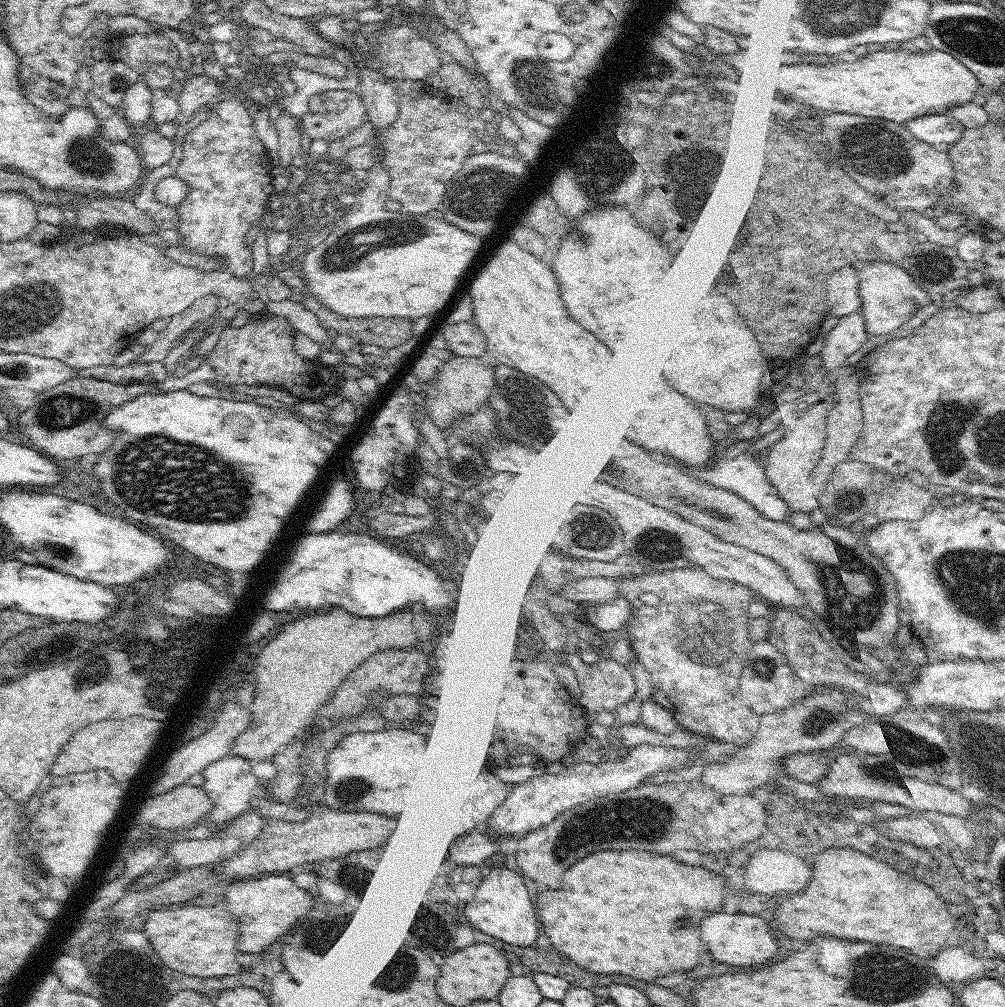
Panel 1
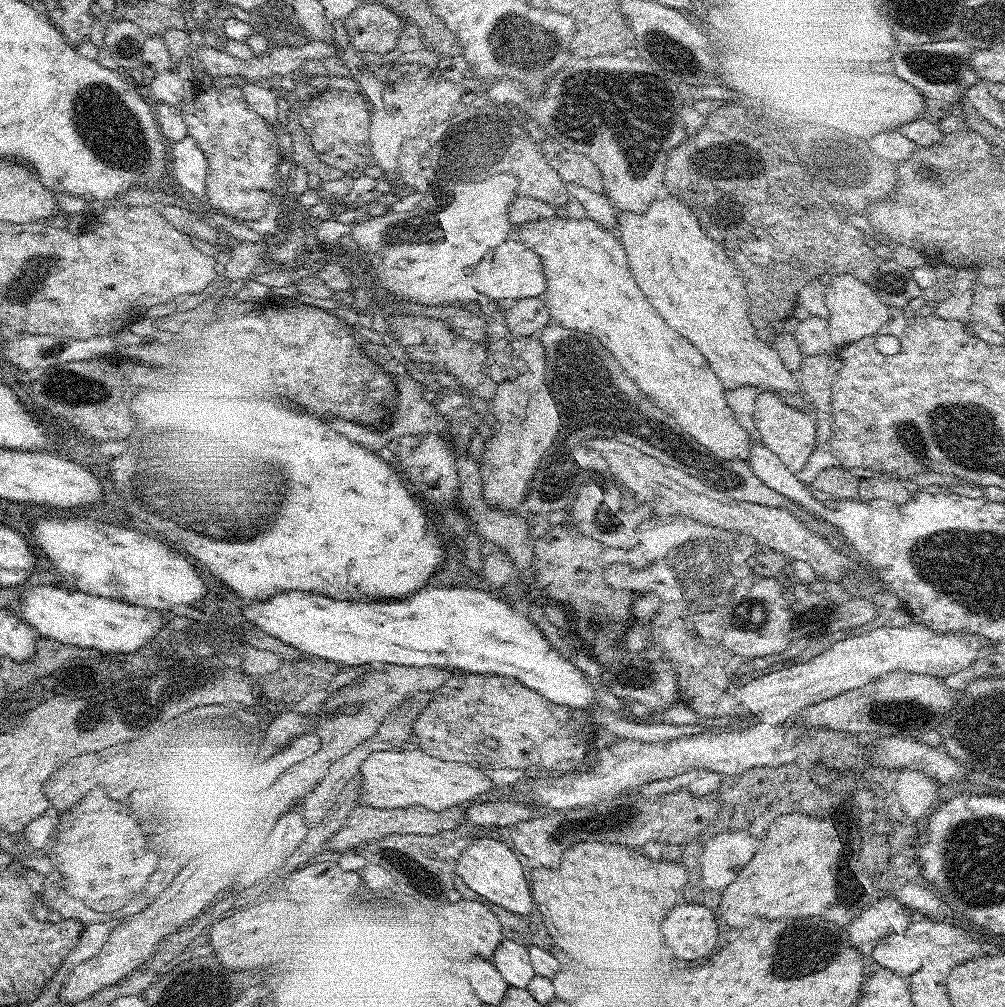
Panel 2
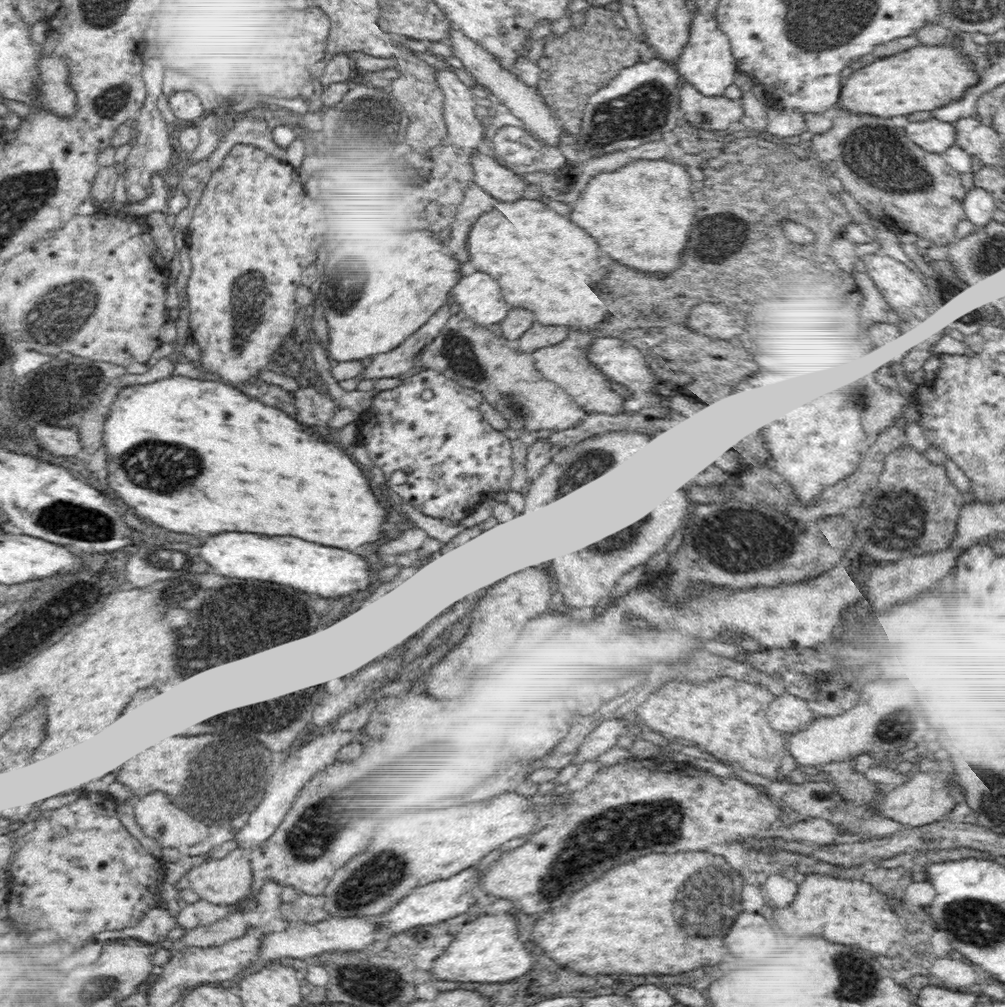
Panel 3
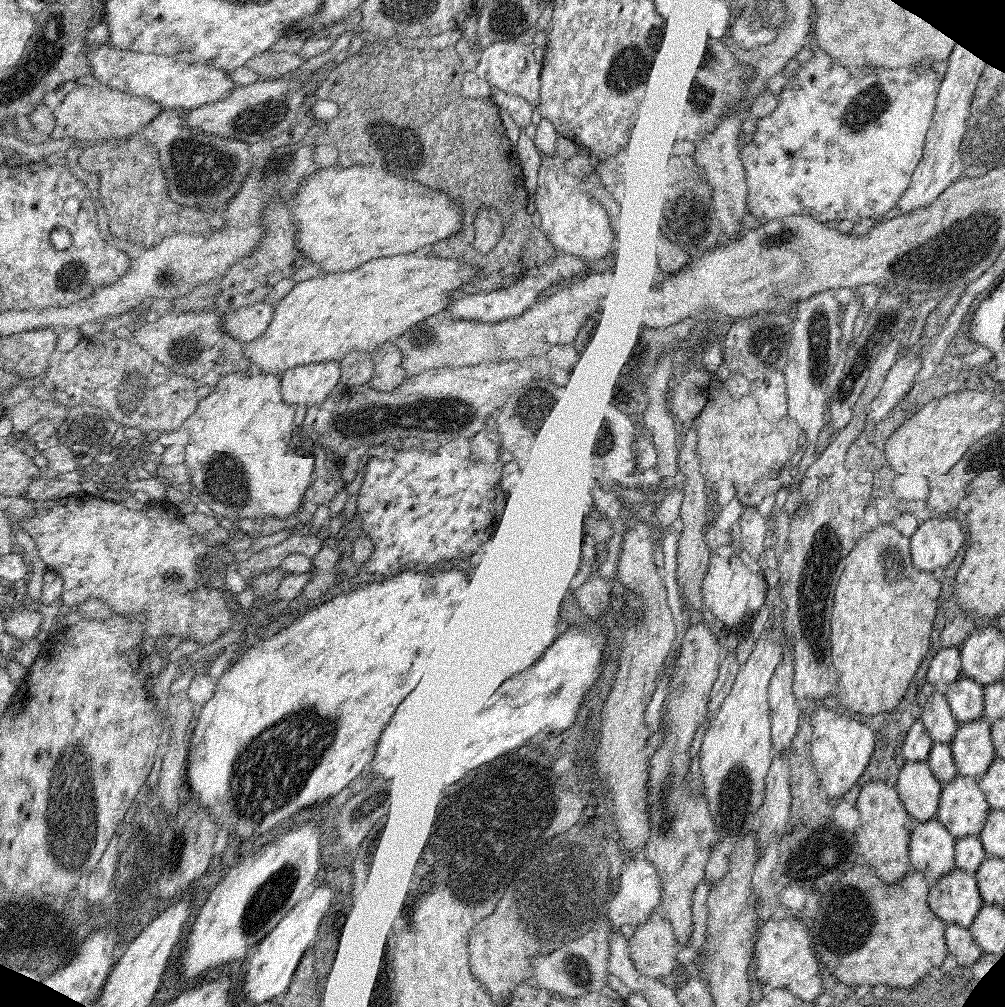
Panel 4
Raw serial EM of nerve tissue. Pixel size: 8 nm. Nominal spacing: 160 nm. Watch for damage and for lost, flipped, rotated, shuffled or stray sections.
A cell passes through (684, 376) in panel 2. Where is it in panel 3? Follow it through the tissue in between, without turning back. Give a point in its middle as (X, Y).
(548, 268)

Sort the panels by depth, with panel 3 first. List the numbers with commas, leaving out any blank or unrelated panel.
3, 4, 1, 2

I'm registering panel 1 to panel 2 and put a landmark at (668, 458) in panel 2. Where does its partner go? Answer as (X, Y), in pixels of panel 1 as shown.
(671, 512)

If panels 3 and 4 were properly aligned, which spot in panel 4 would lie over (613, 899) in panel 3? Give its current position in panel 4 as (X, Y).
(856, 632)

